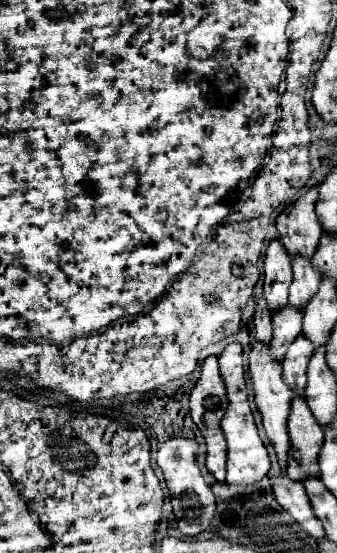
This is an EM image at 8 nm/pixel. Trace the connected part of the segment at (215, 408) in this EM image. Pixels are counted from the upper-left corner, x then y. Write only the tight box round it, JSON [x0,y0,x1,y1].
[191,355,227,483]

